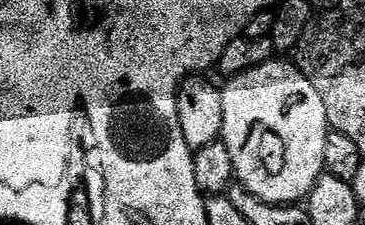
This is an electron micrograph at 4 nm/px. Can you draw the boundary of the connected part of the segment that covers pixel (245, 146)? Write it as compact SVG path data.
M270 61L259 67L228 78L222 88L222 143L233 157L233 169L238 186L266 203L298 204L306 200L319 176L325 171L325 137L329 130L325 105L317 89L299 71L294 62Z

